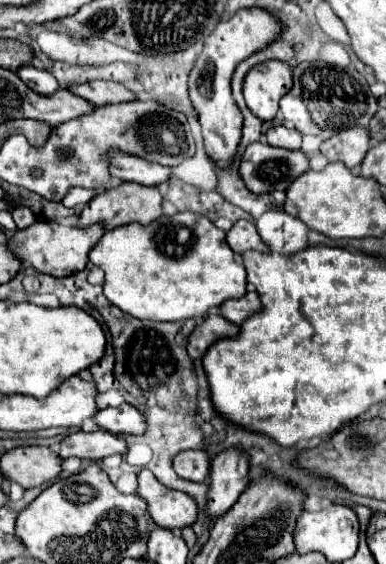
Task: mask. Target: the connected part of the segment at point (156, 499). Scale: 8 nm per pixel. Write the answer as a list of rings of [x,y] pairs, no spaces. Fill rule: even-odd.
[[[141,469],[137,493],[147,501],[149,513],[159,527],[183,529],[197,519],[197,501],[185,493],[163,489],[149,469]]]

